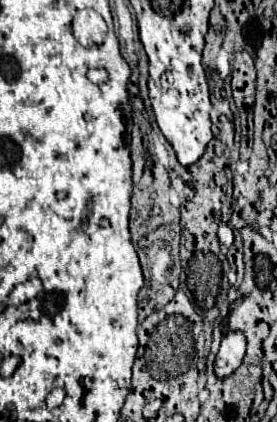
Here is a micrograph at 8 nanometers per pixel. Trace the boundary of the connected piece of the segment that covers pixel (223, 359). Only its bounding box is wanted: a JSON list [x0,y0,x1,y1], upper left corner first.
[213,332,245,380]

